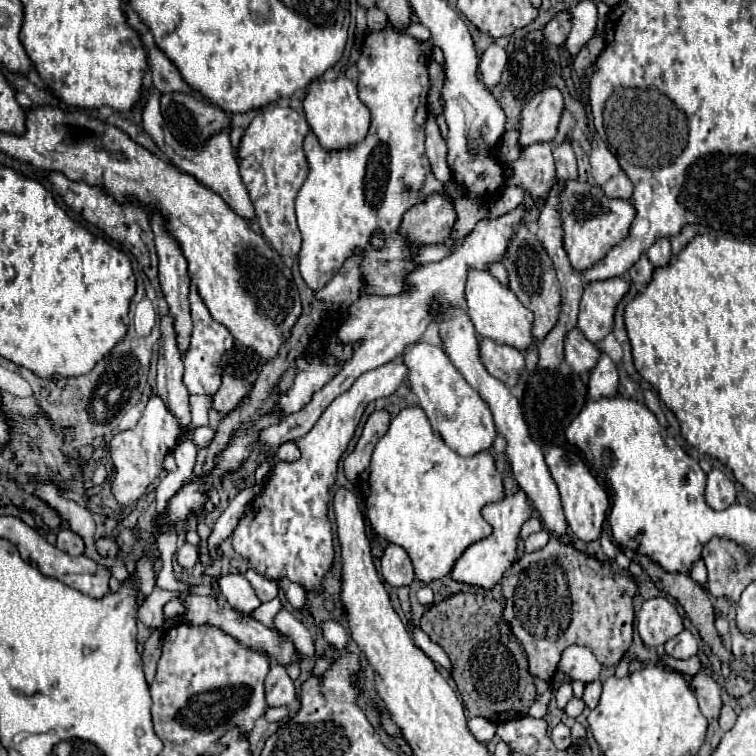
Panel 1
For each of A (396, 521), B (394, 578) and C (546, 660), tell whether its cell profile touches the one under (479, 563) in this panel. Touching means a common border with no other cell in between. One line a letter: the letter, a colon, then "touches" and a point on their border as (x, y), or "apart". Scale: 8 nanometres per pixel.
A: touches (484, 537)
B: apart
C: touches (505, 571)

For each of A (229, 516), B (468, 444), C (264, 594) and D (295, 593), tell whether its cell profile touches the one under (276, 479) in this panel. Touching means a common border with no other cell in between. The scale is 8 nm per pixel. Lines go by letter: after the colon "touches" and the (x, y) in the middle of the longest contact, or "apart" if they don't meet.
A: touches (245, 509)
B: touches (406, 368)
C: touches (264, 575)
D: touches (294, 583)

